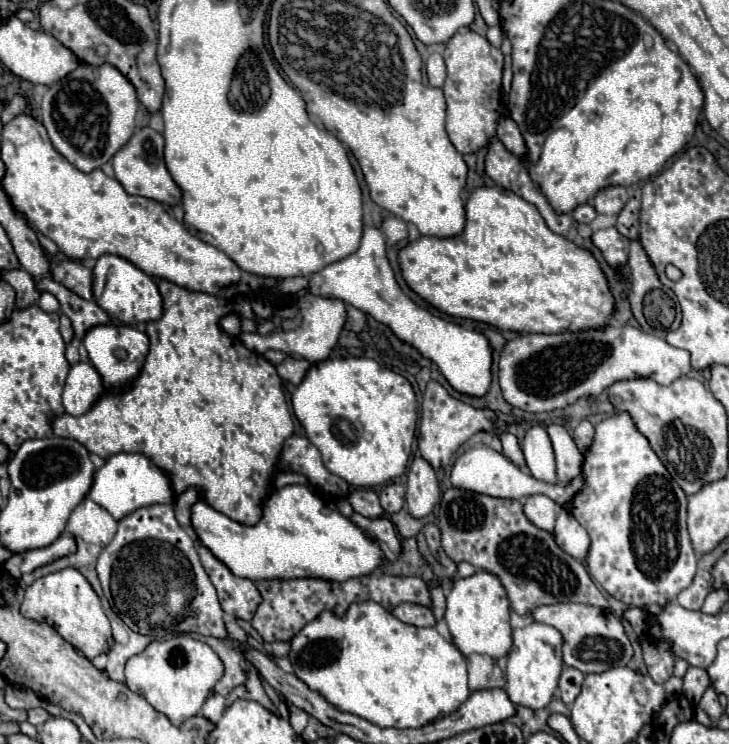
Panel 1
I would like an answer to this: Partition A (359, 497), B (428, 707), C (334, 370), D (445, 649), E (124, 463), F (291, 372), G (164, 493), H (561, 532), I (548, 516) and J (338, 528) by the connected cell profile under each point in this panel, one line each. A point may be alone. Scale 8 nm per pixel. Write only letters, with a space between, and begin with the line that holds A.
A
B D
C
E G
F
H
I
J

